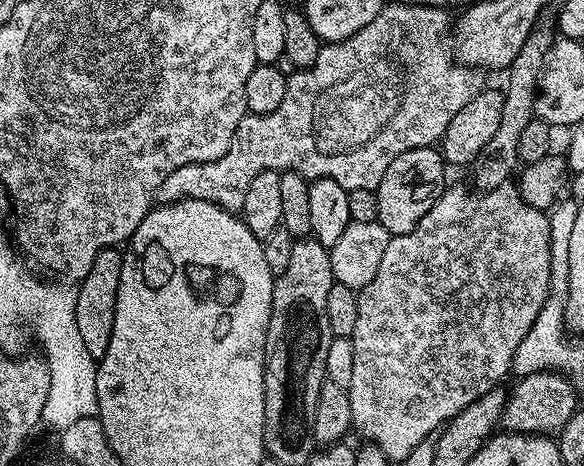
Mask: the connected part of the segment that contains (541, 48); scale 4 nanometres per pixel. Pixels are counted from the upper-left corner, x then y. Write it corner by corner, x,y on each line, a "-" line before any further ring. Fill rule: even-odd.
534,29
529,34
523,49
519,49
519,57
507,68
509,84
503,87
505,100
503,101
503,117
499,121
499,129
495,129
495,137
483,145
483,149
477,155
472,164
473,179
477,182
478,192
490,191
510,180
509,174
516,172
519,167
517,150
519,149
519,136
523,129
535,117
535,101
537,100
537,85
541,81
541,72
545,70
545,61
549,54
551,38
542,29

